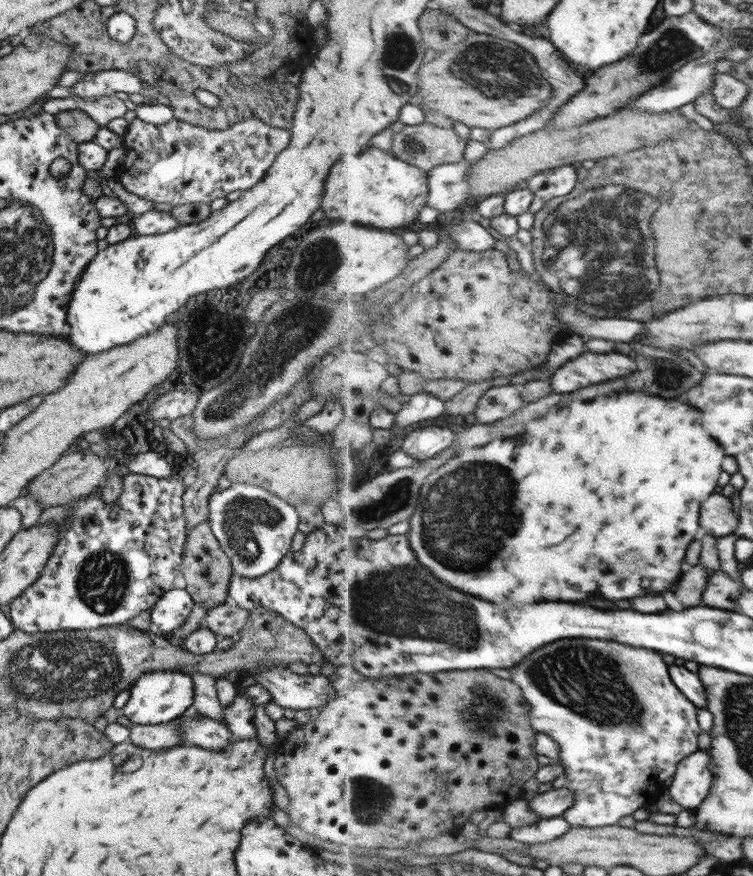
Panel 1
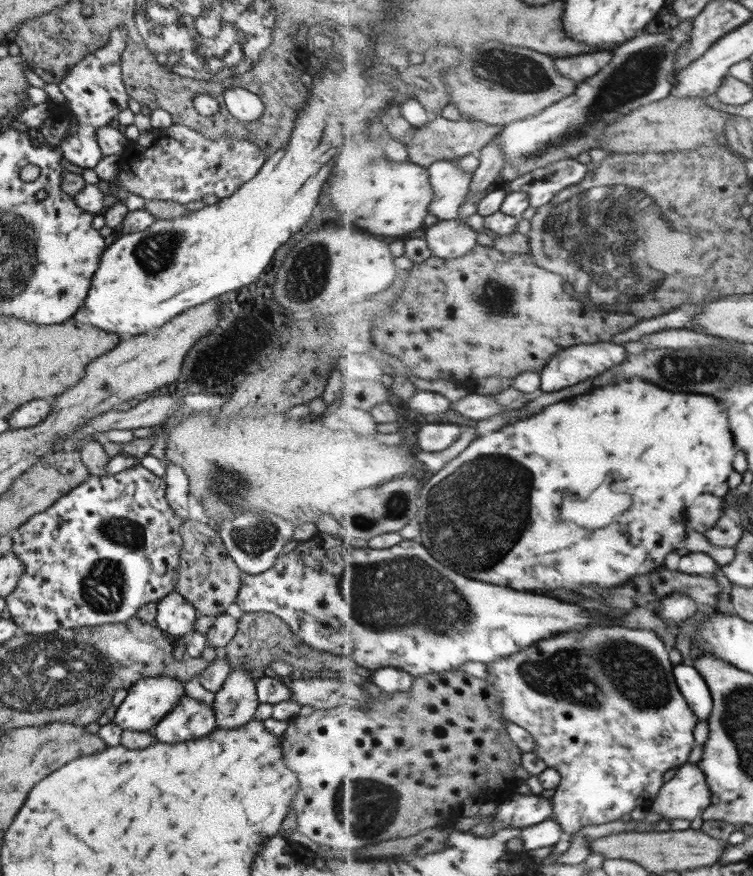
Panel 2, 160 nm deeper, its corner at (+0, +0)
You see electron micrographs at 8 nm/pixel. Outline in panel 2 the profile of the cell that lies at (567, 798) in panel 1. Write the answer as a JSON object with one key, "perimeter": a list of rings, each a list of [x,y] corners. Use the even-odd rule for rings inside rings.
{"perimeter":[[[516,793],[510,800],[500,803],[499,812],[495,813],[493,825],[497,830],[505,828],[527,828],[550,820],[555,810],[553,798],[545,799],[541,795]]]}

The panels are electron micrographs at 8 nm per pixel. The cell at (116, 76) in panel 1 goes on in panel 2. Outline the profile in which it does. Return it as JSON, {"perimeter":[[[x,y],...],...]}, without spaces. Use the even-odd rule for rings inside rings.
{"perimeter":[[[116,26],[110,32],[106,45],[101,45],[92,53],[80,58],[57,83],[59,92],[63,94],[63,102],[52,106],[50,116],[64,114],[69,119],[66,135],[58,142],[57,147],[62,158],[82,169],[93,168],[103,157],[95,138],[96,130],[108,124],[113,125],[117,114],[127,108],[128,96],[120,71],[120,56],[126,44],[126,32]]]}

